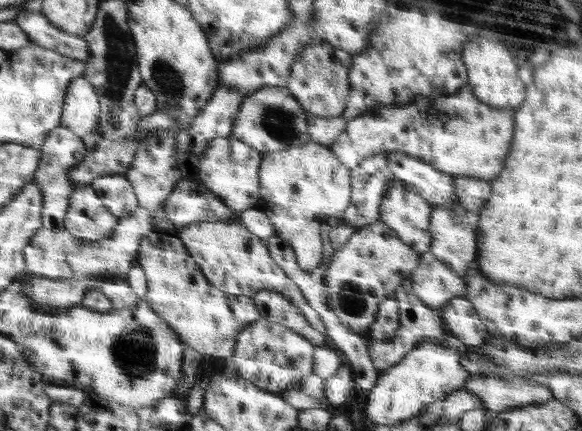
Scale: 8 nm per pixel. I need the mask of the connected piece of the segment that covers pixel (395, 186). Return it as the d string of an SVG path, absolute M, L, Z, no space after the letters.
M393 180L384 191L379 220L387 224L387 227L394 228L403 243L410 244L415 252L422 255L430 252L430 245L433 241L433 236L430 234L430 217L432 213L431 203L423 195L419 195L415 187L401 180Z

